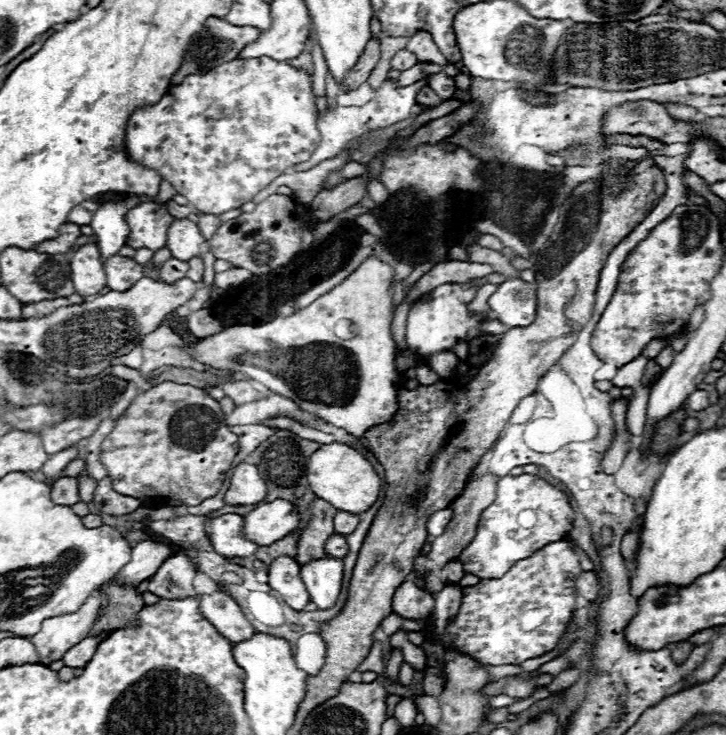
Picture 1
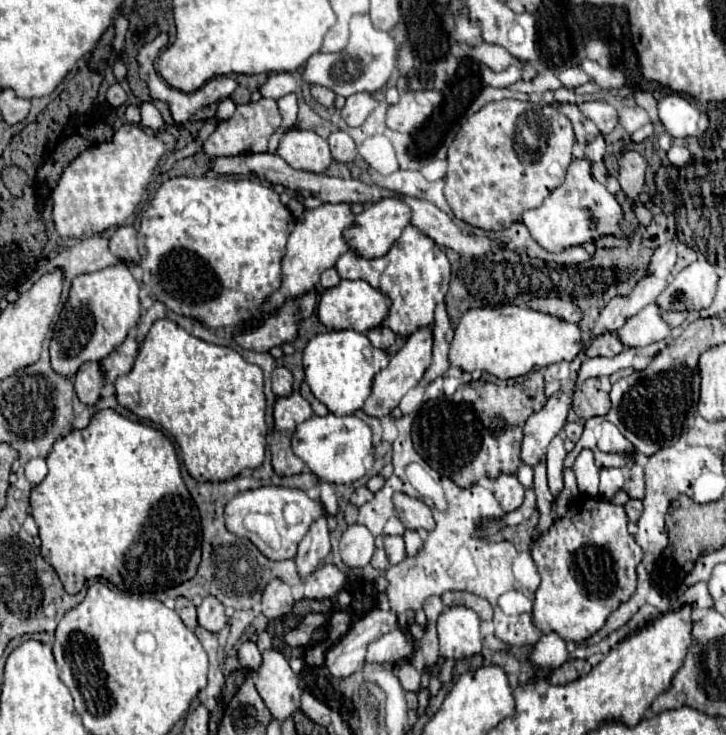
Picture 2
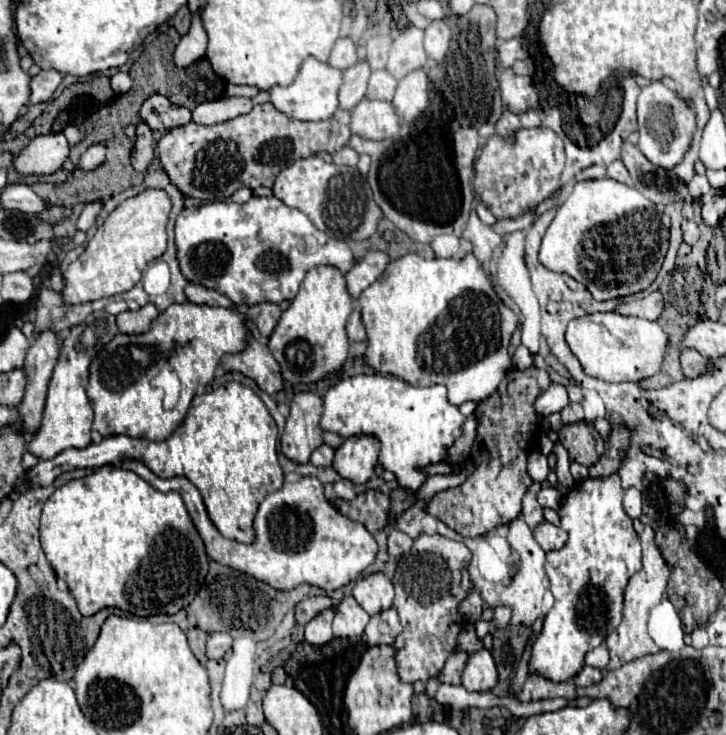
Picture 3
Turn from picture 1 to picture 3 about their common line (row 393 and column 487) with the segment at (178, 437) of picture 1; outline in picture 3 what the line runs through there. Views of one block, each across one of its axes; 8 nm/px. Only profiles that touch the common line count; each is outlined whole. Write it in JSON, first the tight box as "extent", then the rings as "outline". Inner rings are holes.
{"extent":[474,128,564,220],"outline":[[[524,128],[510,140],[494,134],[488,138],[484,152],[476,162],[474,190],[482,196],[482,202],[498,220],[514,218],[560,190],[560,172],[564,168],[564,160],[564,144],[548,128]]]}

